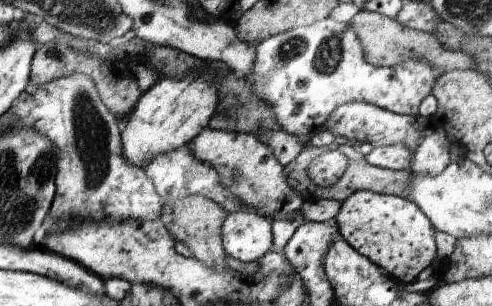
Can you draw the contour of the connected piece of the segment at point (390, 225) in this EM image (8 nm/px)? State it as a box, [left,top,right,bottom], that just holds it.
[335,191,437,285]

